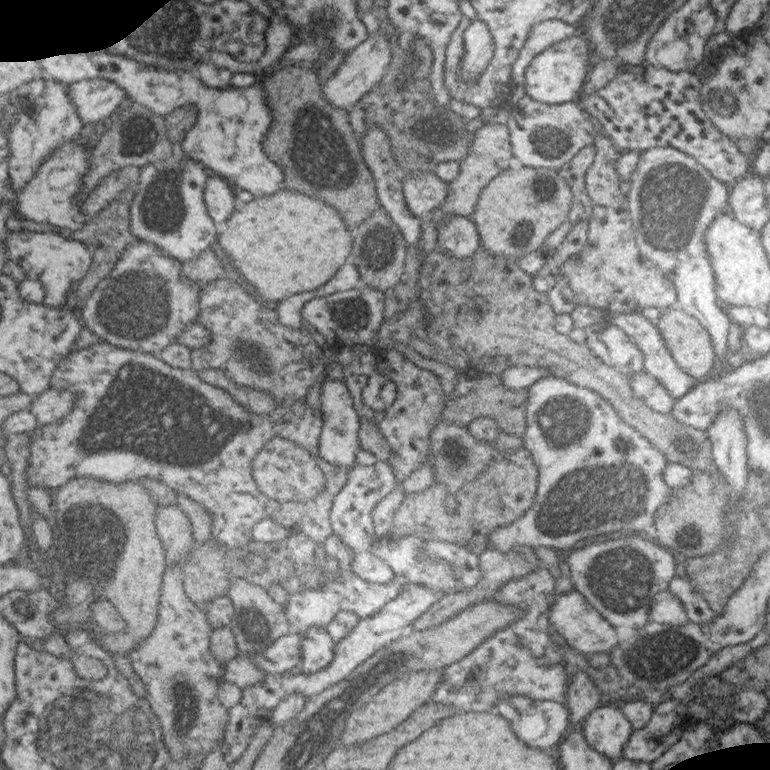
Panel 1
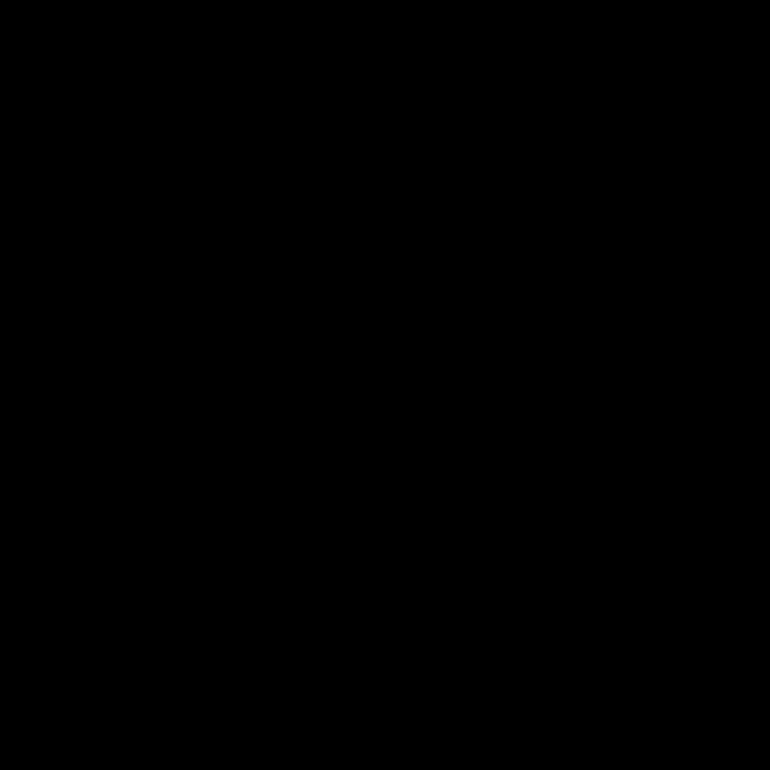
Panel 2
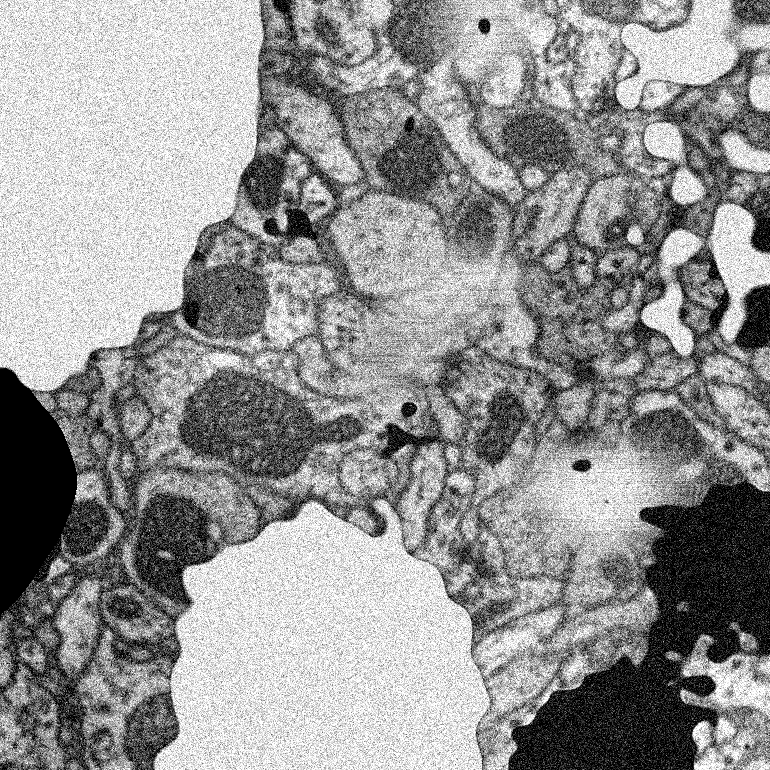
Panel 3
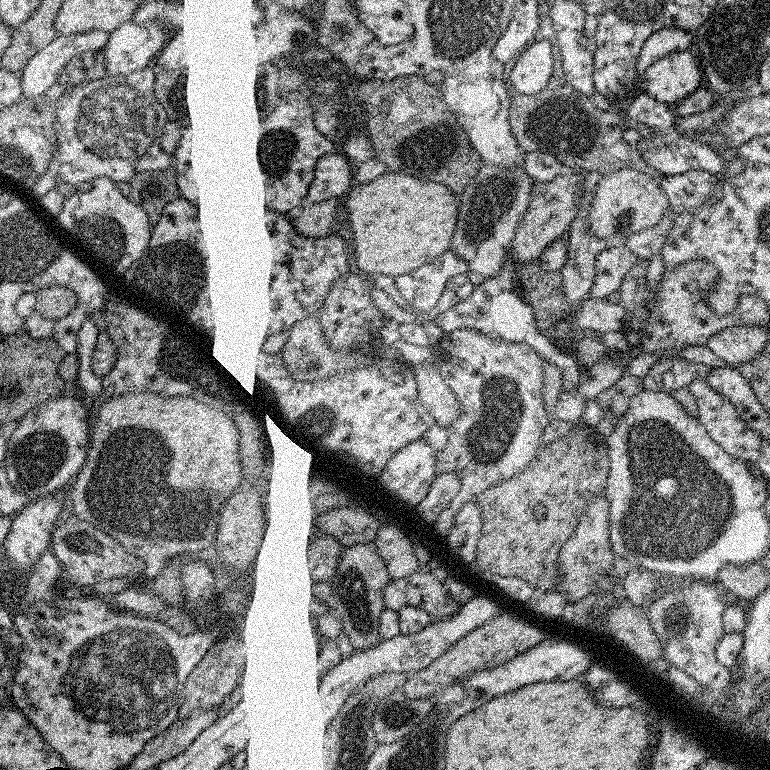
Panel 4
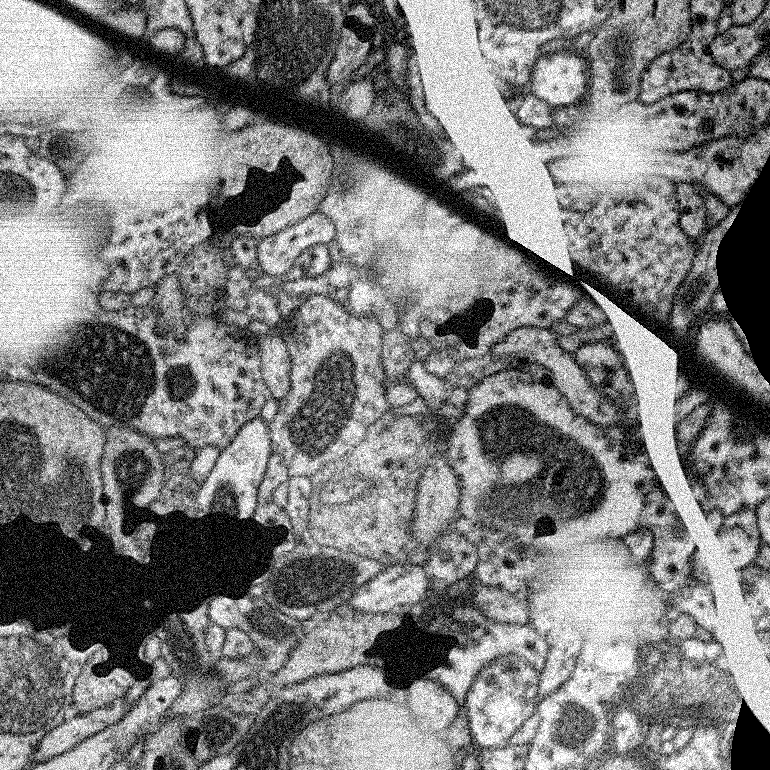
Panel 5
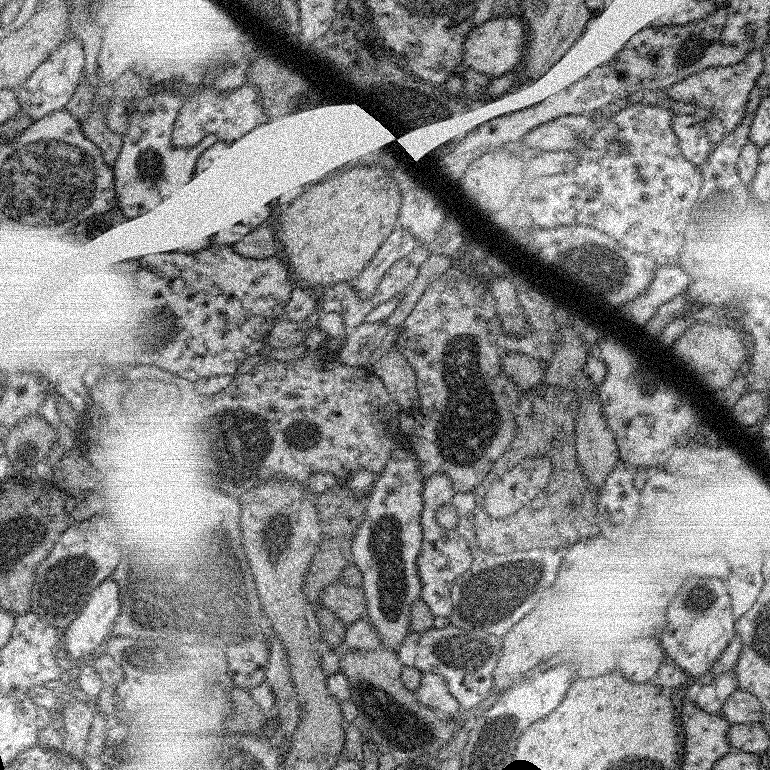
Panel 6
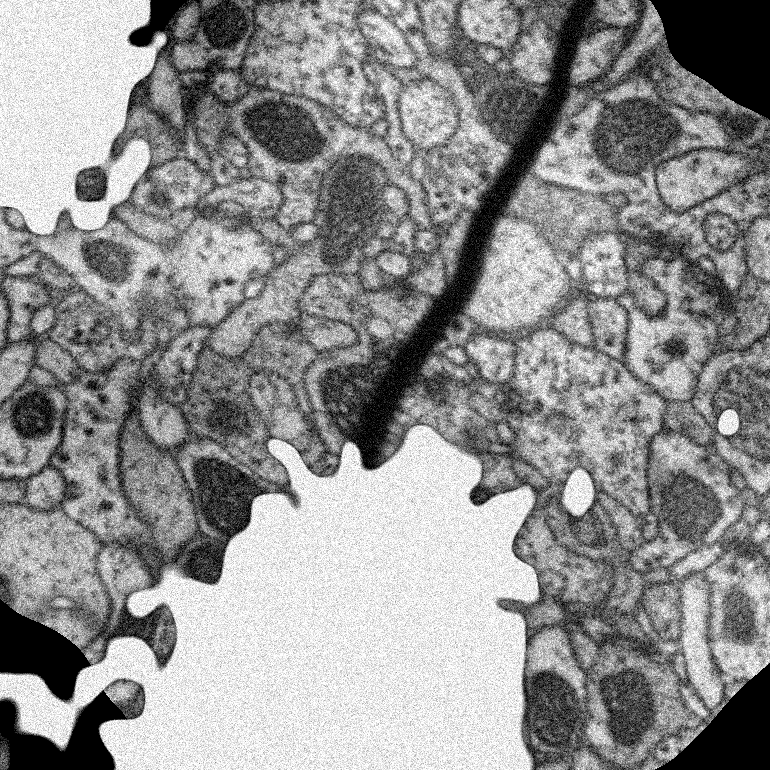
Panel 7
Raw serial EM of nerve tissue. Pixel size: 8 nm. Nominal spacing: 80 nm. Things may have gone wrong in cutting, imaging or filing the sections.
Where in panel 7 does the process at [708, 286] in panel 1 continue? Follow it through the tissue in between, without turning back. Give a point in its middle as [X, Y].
[310, 45]

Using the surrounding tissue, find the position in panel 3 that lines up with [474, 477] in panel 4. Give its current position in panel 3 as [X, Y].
[482, 482]

